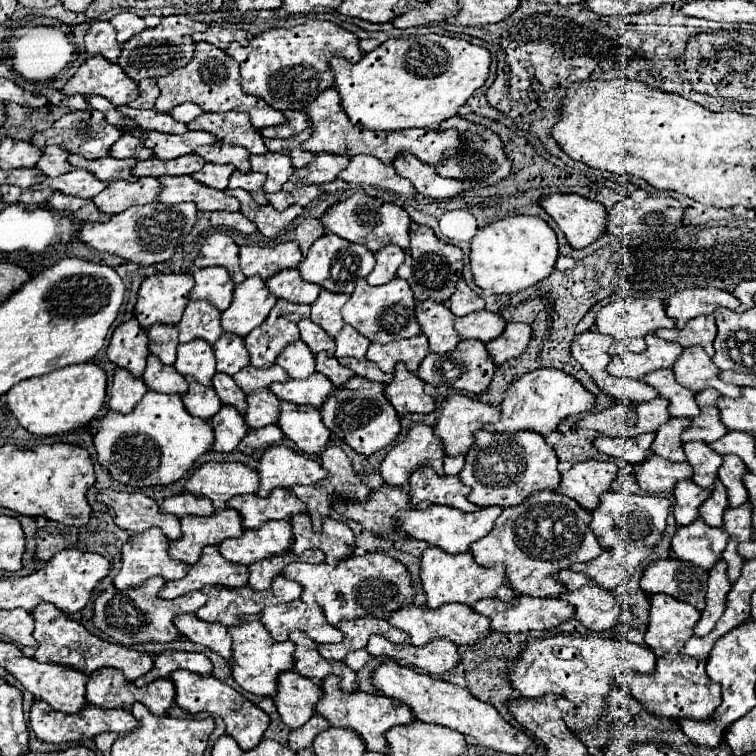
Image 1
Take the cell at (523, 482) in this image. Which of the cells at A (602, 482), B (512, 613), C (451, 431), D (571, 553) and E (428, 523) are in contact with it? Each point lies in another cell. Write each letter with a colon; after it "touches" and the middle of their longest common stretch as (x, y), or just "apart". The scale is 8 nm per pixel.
A: touches (560, 482)
B: apart
C: touches (474, 440)
D: touches (519, 504)
E: touches (493, 505)

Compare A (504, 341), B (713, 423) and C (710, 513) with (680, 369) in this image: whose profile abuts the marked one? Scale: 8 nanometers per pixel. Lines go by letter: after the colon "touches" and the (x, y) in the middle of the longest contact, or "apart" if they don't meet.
A: apart
B: touches (709, 388)
C: apart

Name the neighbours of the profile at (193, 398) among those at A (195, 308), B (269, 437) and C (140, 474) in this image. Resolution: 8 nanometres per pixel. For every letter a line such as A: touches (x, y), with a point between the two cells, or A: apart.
A: apart
B: apart
C: touches (190, 413)

